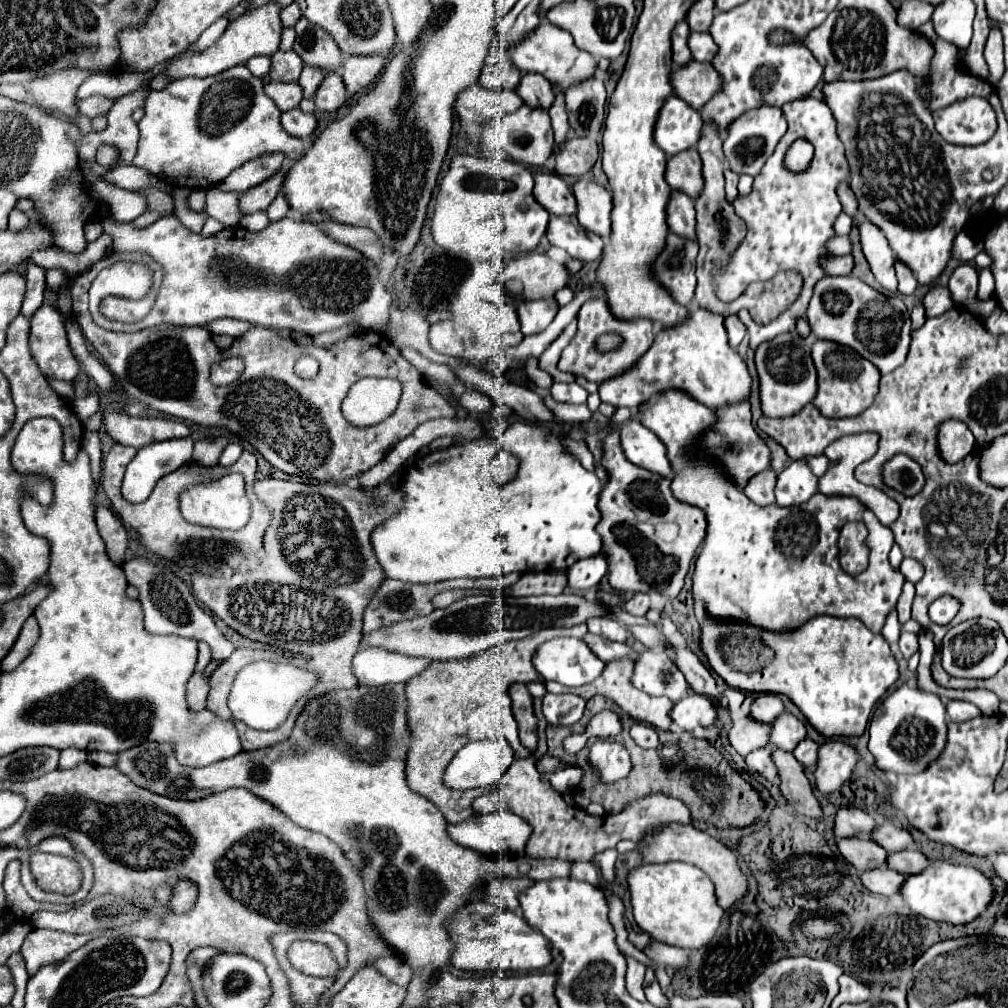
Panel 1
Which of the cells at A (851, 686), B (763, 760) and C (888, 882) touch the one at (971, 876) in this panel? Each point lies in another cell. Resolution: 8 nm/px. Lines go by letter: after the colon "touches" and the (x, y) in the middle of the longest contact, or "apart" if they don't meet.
A: apart
B: apart
C: touches (901, 885)

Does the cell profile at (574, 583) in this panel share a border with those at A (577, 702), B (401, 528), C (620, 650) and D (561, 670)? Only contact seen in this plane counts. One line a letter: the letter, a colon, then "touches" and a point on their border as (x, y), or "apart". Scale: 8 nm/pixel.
A: apart
B: touches (583, 558)
C: apart
D: apart

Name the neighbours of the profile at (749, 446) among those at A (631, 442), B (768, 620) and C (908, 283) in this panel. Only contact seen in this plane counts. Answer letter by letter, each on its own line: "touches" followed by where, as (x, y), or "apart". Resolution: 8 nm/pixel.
A: apart
B: touches (714, 457)
C: apart

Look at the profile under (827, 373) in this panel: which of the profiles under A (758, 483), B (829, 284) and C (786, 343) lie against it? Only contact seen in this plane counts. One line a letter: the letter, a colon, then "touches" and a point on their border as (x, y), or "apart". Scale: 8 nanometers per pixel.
A: apart
B: touches (853, 350)
C: touches (815, 370)

